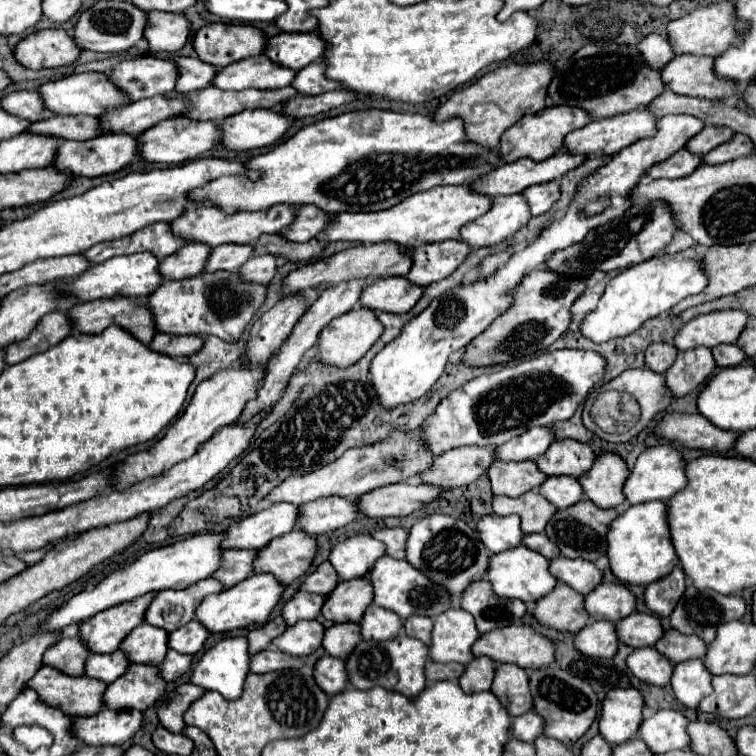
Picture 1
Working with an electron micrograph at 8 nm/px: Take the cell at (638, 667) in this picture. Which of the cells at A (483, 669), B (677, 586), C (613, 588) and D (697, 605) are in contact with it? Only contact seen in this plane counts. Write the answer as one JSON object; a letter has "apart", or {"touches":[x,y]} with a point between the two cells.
{"A":"apart","B":"apart","C":"apart","D":"apart"}

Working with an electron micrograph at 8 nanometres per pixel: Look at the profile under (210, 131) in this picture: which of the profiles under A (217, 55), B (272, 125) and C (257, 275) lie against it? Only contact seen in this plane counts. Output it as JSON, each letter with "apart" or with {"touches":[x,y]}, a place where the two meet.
{"A":"apart","B":{"touches":[221,134]},"C":"apart"}

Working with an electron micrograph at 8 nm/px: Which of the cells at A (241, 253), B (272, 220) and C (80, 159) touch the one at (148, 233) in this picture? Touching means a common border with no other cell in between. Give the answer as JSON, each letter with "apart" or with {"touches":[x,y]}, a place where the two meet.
{"A":"apart","B":{"touches":[175,235]},"C":"apart"}

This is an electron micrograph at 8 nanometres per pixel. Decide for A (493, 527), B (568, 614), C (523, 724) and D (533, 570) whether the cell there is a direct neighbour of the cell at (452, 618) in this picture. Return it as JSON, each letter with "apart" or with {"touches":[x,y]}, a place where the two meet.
{"A":"apart","B":"apart","C":"apart","D":"apart"}

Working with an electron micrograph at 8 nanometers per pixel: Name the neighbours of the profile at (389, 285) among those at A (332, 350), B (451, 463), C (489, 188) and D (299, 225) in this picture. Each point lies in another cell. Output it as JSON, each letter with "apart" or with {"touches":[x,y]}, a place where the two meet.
{"A":{"touches":[367,308]},"B":"apart","C":"apart","D":"apart"}

